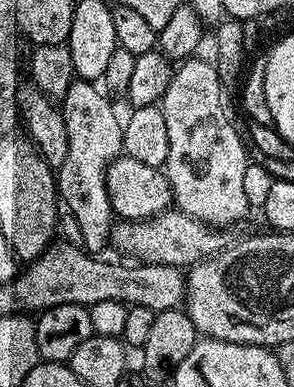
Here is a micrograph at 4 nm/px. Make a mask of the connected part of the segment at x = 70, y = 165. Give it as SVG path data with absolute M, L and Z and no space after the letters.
M77 78L66 89L66 97L62 100L68 144L66 161L62 161L56 175L56 189L63 206L64 203L68 206L68 211L80 230L79 246L89 253L103 252L100 250L109 246L114 216L106 193L106 168L124 149L122 119L121 116L116 116L107 97L109 98L95 82Z

